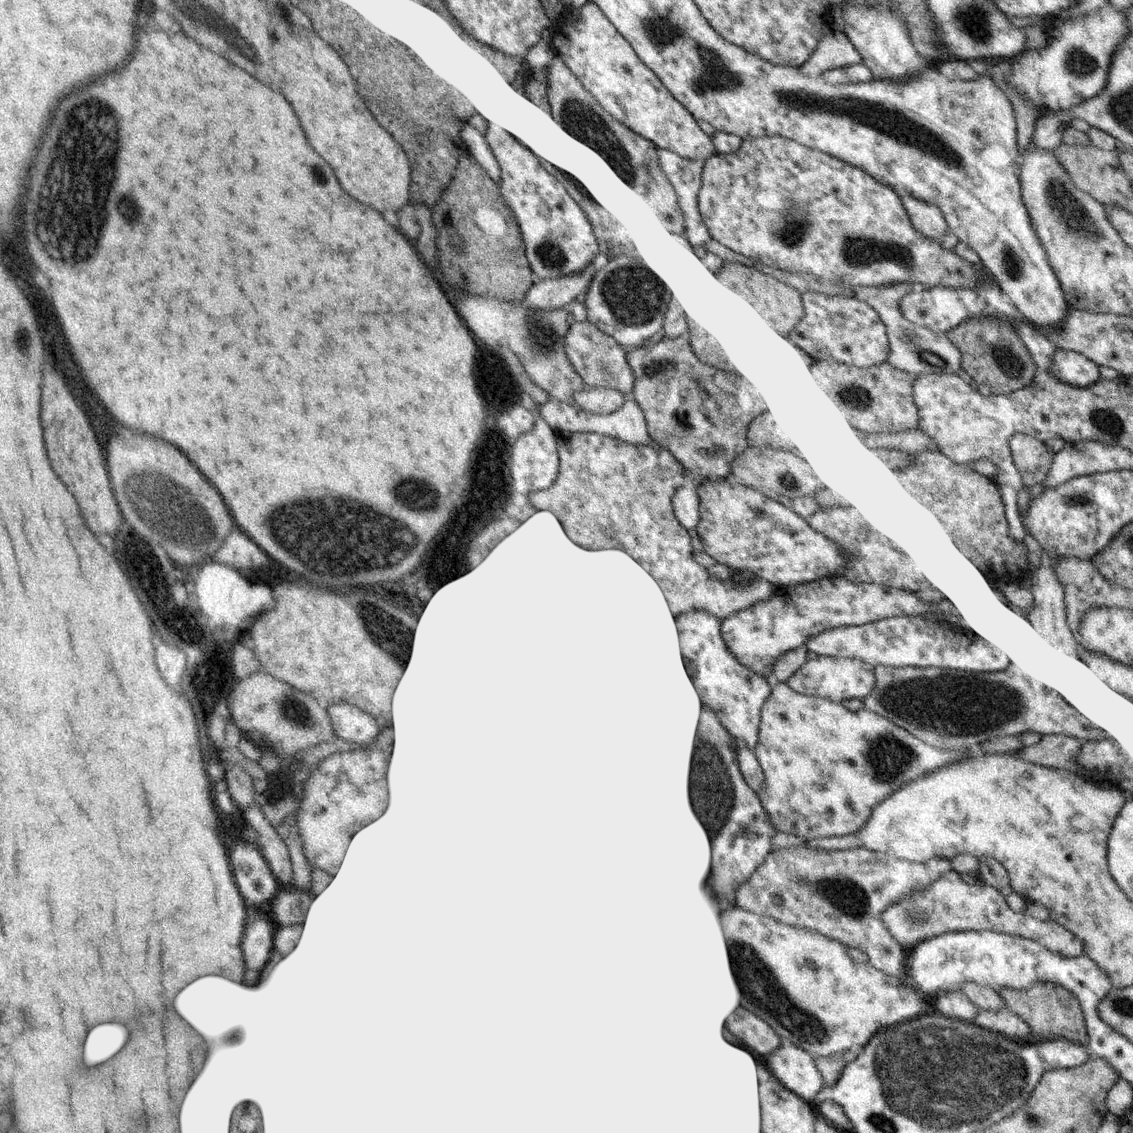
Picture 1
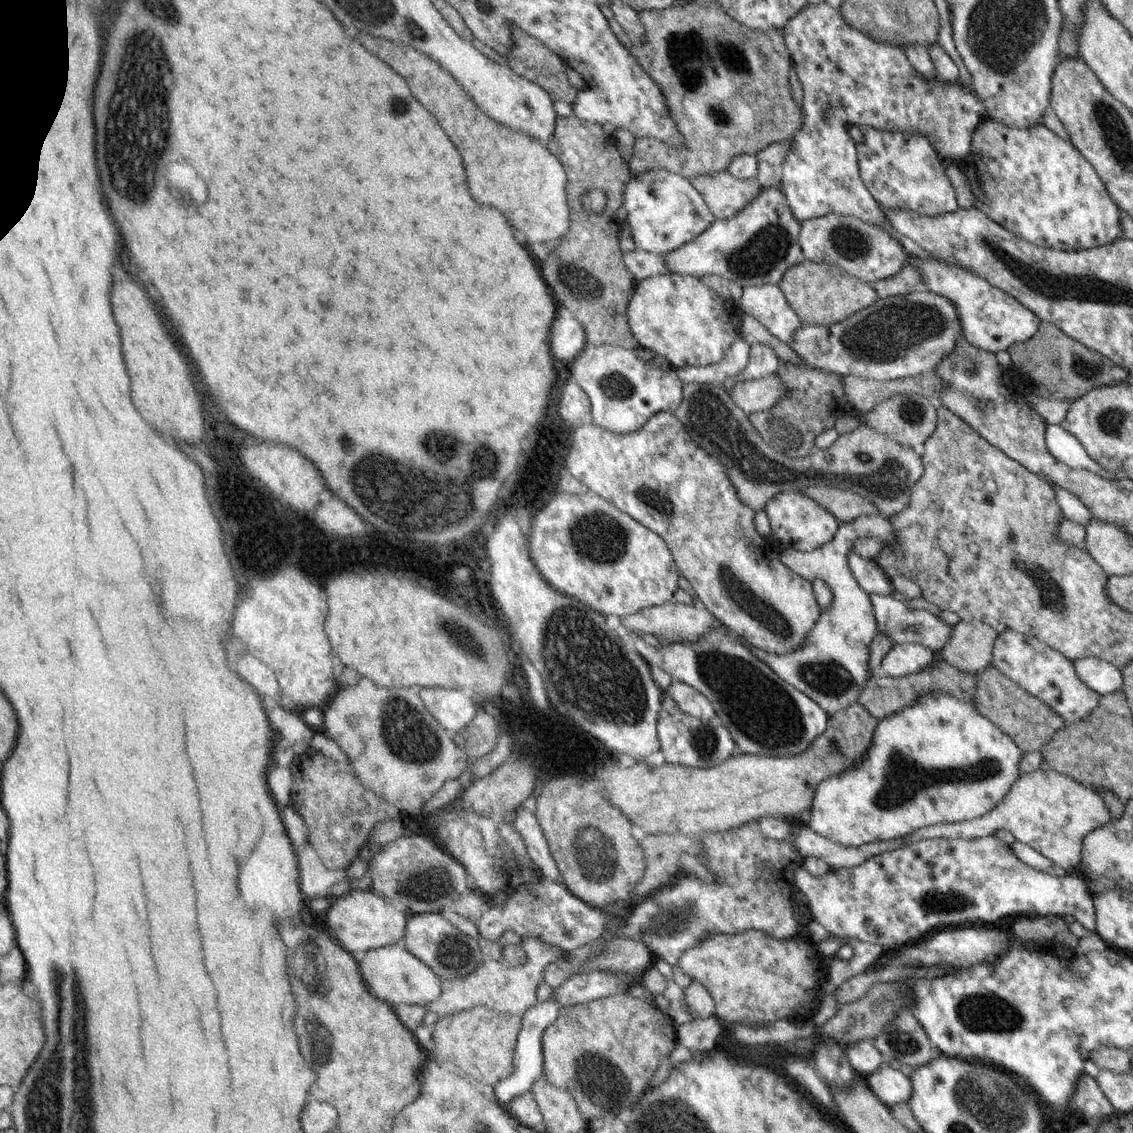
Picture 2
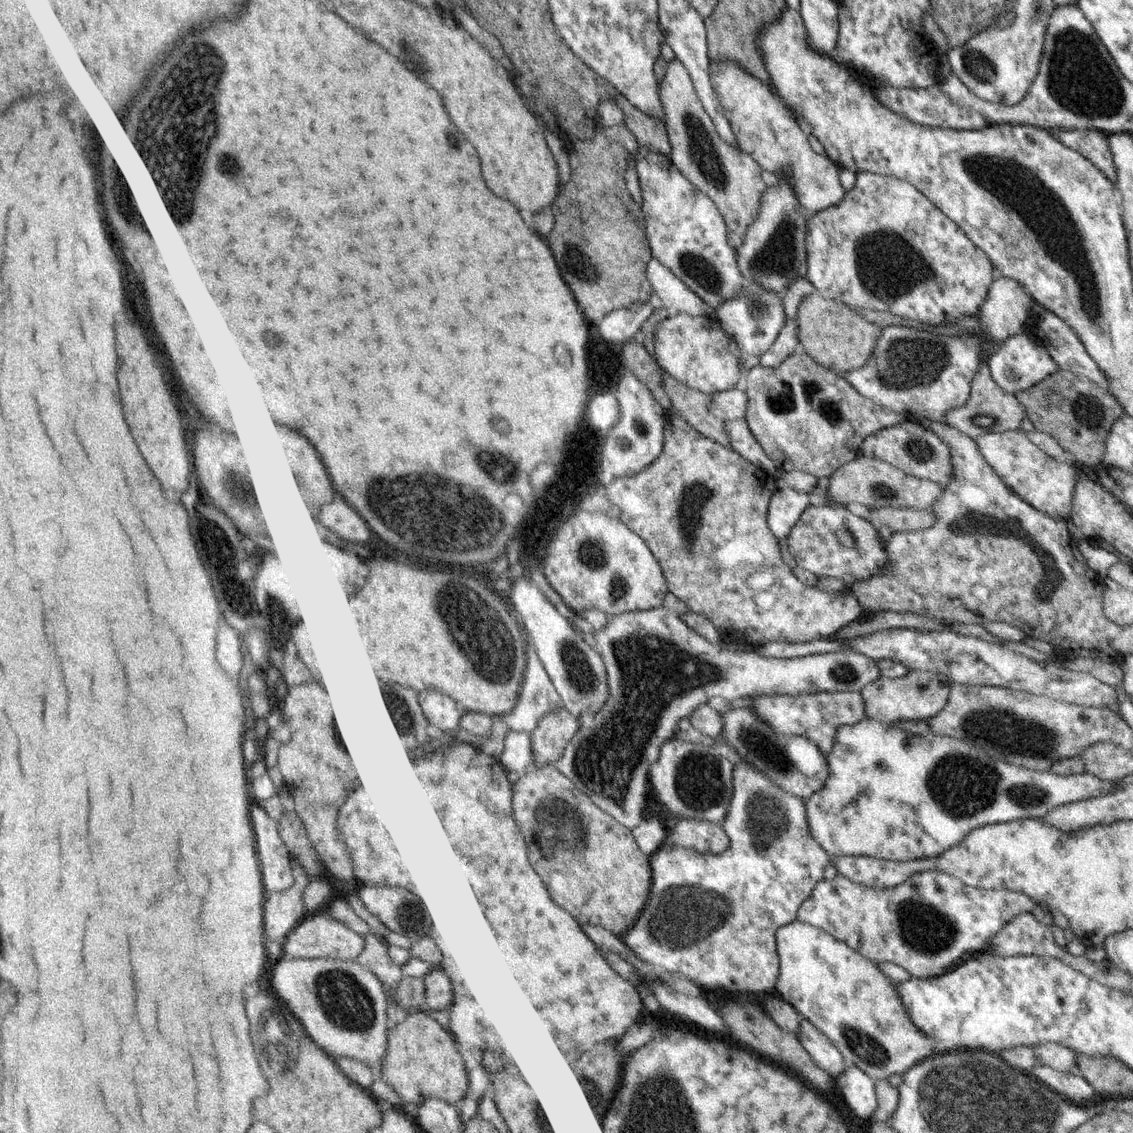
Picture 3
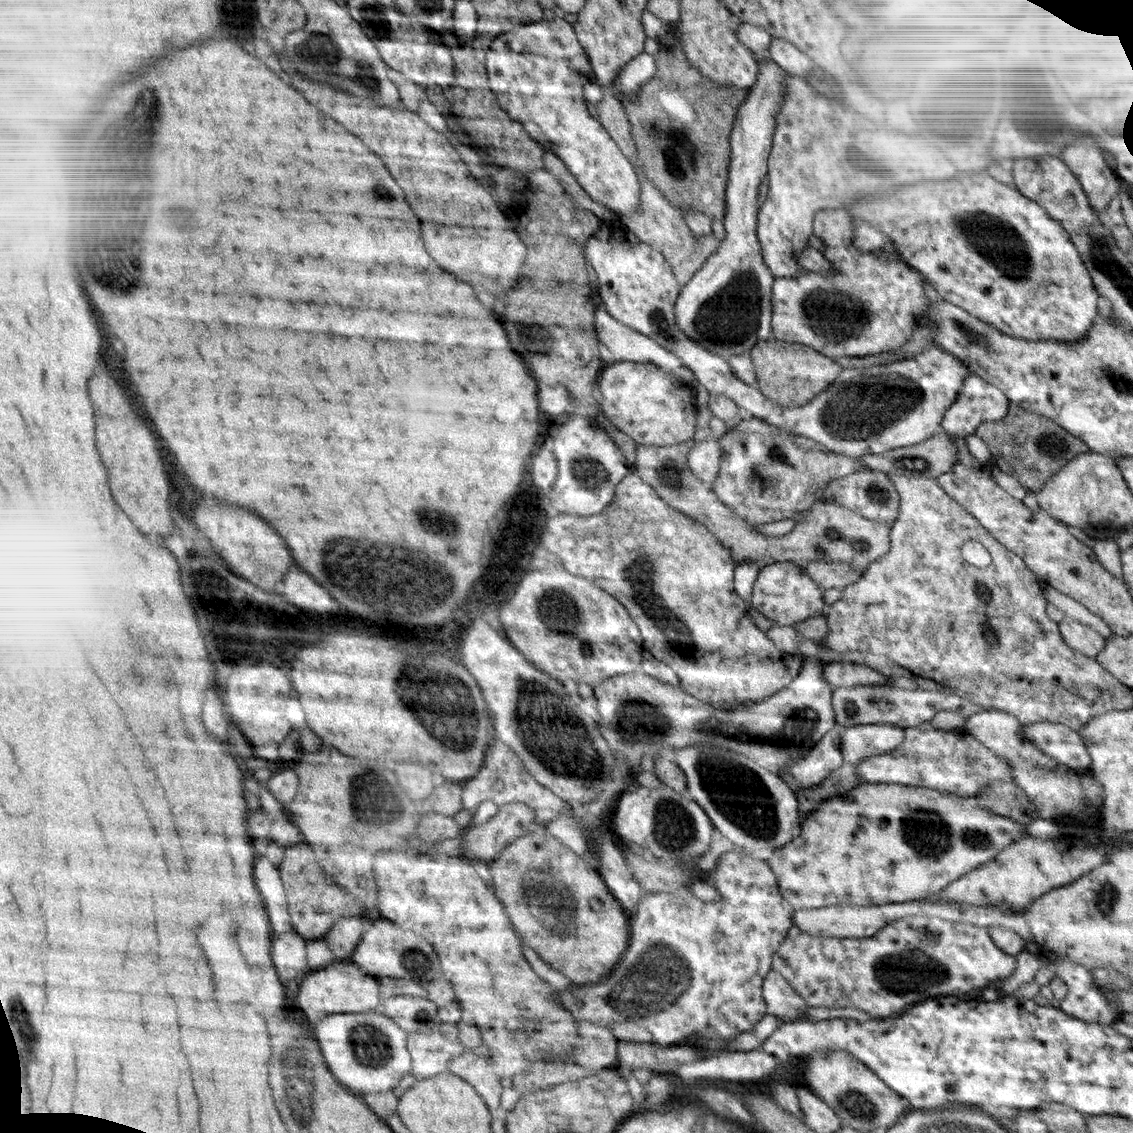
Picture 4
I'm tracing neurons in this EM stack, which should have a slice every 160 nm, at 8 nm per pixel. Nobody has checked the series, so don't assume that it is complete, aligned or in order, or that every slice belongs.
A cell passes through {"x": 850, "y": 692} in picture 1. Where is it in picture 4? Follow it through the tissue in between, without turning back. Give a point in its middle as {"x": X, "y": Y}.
{"x": 860, "y": 743}

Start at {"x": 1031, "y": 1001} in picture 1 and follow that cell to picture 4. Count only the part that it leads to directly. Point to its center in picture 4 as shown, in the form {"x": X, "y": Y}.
{"x": 1113, "y": 1132}

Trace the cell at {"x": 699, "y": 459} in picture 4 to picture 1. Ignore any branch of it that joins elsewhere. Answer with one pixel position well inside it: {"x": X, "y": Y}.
{"x": 593, "y": 400}

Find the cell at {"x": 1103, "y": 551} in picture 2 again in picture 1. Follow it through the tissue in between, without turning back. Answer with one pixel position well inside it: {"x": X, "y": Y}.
{"x": 965, "y": 709}

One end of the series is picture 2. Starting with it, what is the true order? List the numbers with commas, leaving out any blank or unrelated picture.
2, 4, 3, 1

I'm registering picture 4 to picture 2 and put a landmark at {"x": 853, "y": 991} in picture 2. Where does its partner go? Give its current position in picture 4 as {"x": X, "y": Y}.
{"x": 826, "y": 1062}

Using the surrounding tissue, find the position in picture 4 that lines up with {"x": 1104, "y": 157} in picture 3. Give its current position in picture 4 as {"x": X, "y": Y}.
{"x": 1057, "y": 194}

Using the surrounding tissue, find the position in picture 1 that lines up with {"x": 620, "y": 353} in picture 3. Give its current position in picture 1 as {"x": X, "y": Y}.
{"x": 507, "y": 360}

